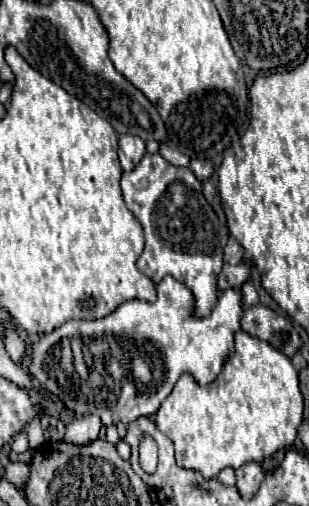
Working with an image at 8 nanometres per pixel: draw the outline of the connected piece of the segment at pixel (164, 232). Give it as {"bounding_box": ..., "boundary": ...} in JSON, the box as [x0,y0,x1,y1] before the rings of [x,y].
{"bounding_box":[121,153,229,317],"boundary":[[[145,153],[141,163],[131,173],[123,173],[121,189],[129,211],[139,219],[145,231],[145,249],[137,259],[137,269],[153,283],[159,283],[165,275],[171,275],[193,291],[195,317],[209,315],[217,301],[215,255],[219,255],[221,265],[229,233],[205,201],[201,183],[195,179],[191,169],[173,167],[161,155]]]}

